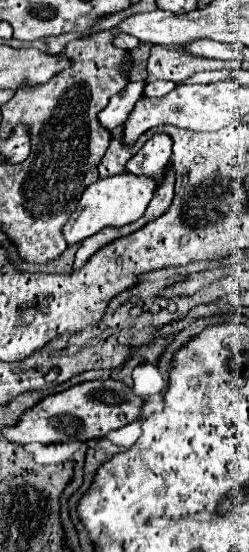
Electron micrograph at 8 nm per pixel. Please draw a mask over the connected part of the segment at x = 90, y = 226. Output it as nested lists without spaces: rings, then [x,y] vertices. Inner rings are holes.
[[[128,172],[108,176],[108,178],[98,178],[84,190],[78,202],[78,208],[74,212],[74,220],[66,222],[64,226],[66,242],[76,244],[106,226],[124,226],[124,224],[138,220],[144,214],[146,206],[150,204],[154,190],[156,186],[154,182],[150,182],[150,178],[138,178],[136,174],[128,174]]]

